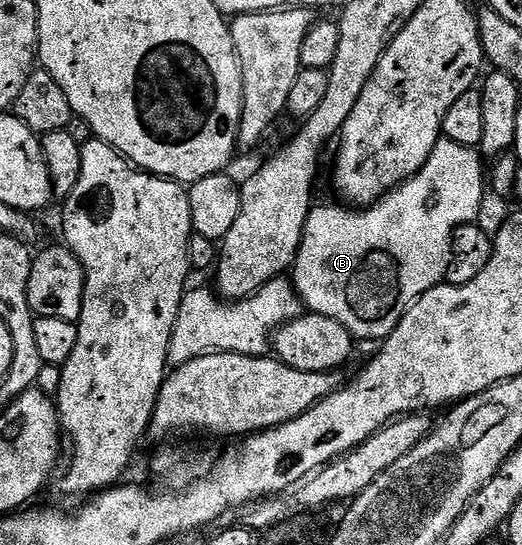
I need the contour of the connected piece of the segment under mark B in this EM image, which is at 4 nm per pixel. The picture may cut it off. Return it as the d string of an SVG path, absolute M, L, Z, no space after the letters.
M443 137L435 145L431 157L427 157L427 165L423 165L417 175L411 176L395 190L387 192L372 207L353 210L345 205L314 206L303 225L301 248L297 250L297 260L291 268L294 288L288 283L288 278L272 279L267 281L267 285L260 287L257 294L236 301L226 301L212 290L186 290L179 305L179 317L175 317L175 329L171 333L168 366L181 367L187 361L204 355L214 355L216 351L265 355L270 350L271 340L276 336L277 330L291 320L298 319L303 313L301 299L309 306L306 308L312 314L339 321L343 329L353 334L354 340L385 340L397 328L410 305L448 276L451 241L455 229L480 220L485 191L487 195L487 167L481 162L483 156L480 150L464 147Z

